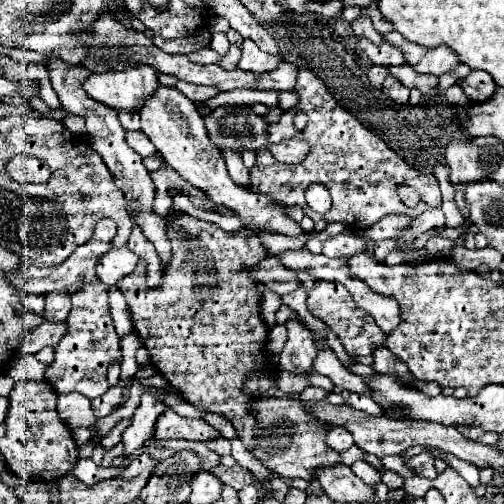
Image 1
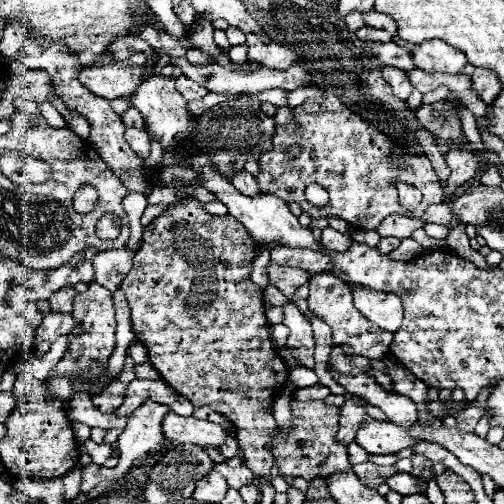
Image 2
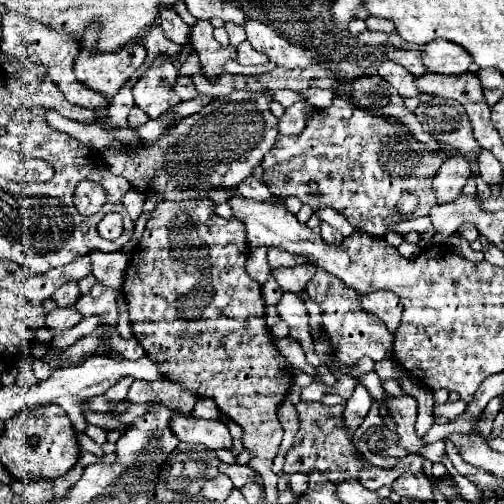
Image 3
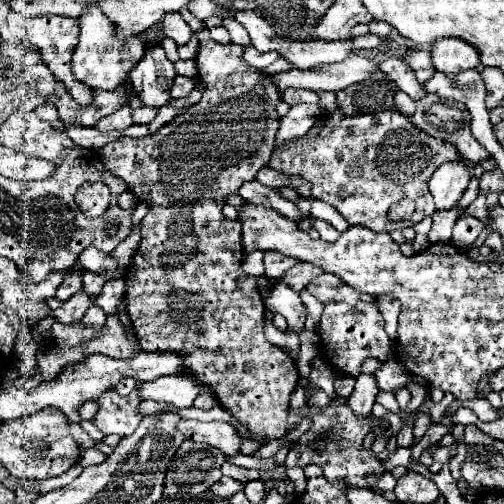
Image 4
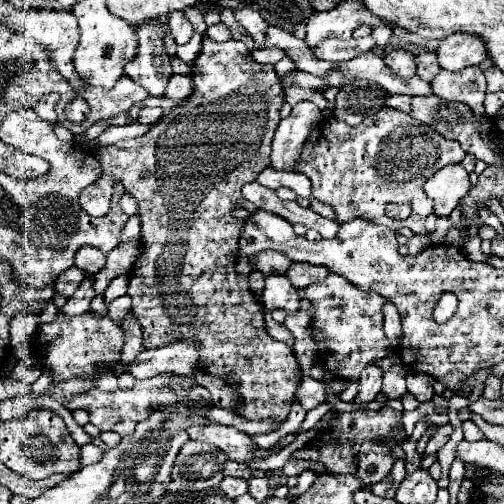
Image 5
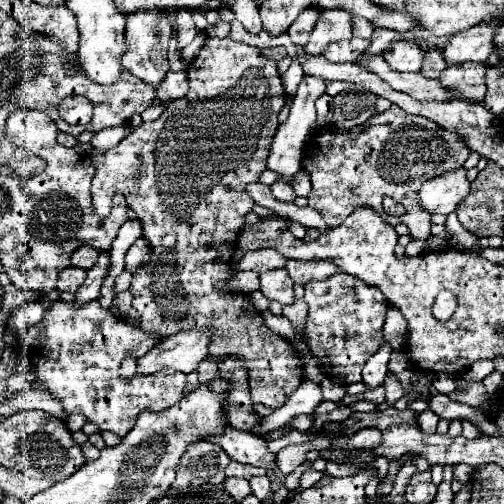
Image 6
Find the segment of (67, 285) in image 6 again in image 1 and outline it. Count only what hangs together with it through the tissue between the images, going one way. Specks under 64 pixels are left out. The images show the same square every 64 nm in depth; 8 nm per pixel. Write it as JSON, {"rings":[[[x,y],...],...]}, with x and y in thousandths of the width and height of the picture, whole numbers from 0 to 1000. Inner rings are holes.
{"rings":[[[99,583],[91,587],[91,607],[83,619],[87,635],[103,635],[103,639],[127,639],[135,627],[135,611],[139,611],[139,583]]]}

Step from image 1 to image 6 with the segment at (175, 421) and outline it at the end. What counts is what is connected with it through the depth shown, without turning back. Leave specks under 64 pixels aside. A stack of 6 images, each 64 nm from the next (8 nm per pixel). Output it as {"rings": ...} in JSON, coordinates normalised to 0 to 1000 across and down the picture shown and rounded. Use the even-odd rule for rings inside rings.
{"rings":[[[448,845],[440,861],[409,865],[409,873],[433,881],[468,917],[496,921],[496,925],[520,925],[520,929],[548,925],[548,905],[532,897],[532,877],[524,869],[512,869],[500,857]]]}

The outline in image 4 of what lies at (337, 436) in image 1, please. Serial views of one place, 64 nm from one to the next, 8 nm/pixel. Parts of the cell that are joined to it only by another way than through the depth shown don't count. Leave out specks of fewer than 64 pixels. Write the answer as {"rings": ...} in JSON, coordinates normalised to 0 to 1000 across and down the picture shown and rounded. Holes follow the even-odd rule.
{"rings":[[[714,742],[706,750],[706,770],[702,770],[698,786],[690,790],[690,806],[698,810],[702,825],[726,829],[738,817],[738,802],[746,794],[746,782],[750,782],[746,750],[730,746],[730,742]]]}

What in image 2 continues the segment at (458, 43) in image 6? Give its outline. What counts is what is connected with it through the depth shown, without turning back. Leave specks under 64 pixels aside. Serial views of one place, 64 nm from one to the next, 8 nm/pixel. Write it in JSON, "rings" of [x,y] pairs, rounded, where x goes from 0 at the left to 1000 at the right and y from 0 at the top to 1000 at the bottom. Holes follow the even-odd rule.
{"rings":[[[849,79],[833,91],[817,95],[821,131],[845,143],[881,143],[881,147],[913,147],[917,135],[929,127],[925,111],[897,95],[877,79]]]}

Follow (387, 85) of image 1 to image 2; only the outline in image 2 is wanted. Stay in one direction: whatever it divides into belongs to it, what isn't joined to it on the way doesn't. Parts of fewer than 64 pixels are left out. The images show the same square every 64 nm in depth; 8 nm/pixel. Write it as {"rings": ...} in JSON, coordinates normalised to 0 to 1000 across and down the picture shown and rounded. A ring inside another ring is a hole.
{"rings":[[[766,131],[766,135],[758,139],[762,159],[774,167],[782,190],[794,194],[794,198],[806,198],[806,194],[817,187],[817,167],[813,167],[810,151],[802,151],[802,147],[806,147],[806,143],[798,143],[798,139],[790,139],[790,135],[778,135],[778,131]]]}

